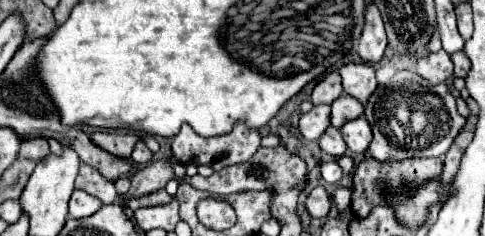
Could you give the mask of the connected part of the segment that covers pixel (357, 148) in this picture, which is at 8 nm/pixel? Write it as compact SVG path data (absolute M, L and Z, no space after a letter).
M364 116L346 122L340 130L342 130L344 142L348 144L348 148L354 154L364 154L366 152L370 140L372 140L372 130L370 130L370 124L366 122Z

